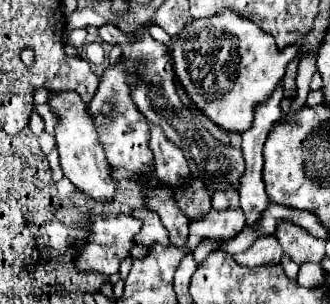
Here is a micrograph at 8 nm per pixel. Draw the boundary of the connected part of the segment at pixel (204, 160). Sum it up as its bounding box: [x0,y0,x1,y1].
[99,24,245,190]

